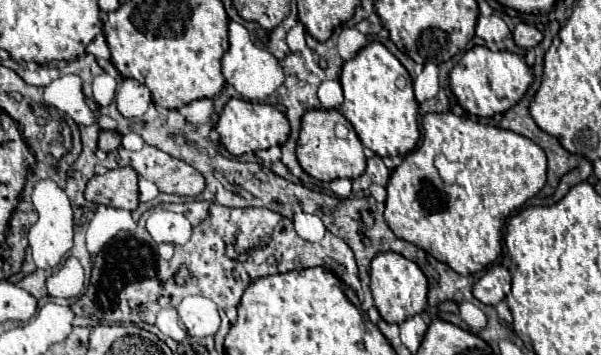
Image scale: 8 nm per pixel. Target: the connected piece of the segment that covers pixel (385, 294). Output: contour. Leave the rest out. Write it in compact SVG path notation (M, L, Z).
M386 251L386 253L378 253L372 259L370 265L370 291L374 297L374 305L380 311L382 319L388 323L402 323L406 319L410 319L412 315L418 315L426 309L426 293L428 293L428 281L422 273L422 269L402 257L400 253L394 251Z

